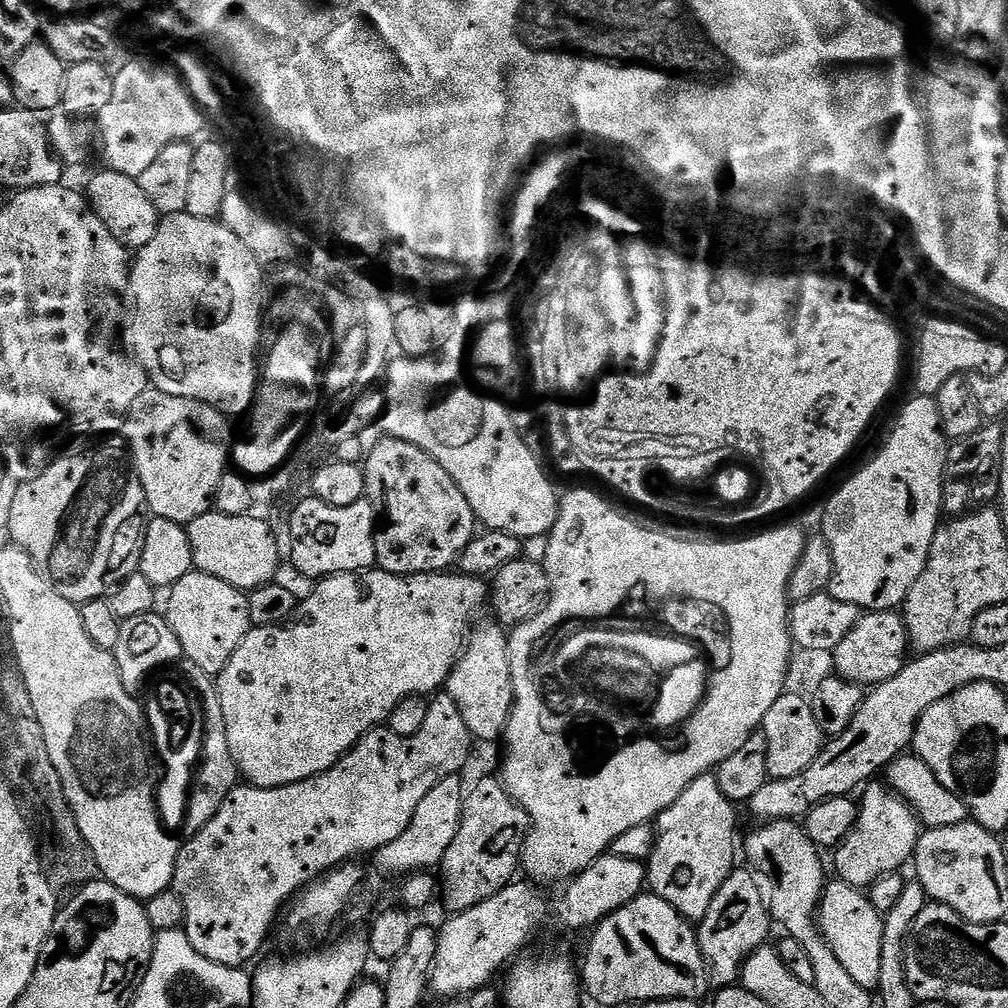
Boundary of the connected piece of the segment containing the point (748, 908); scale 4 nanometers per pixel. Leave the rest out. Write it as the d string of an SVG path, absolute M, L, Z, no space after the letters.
M732 871L722 882L722 890L714 894L706 918L699 921L698 935L708 979L717 989L731 988L739 981L744 964L759 948L769 943L768 935L774 929L774 921L762 902L762 894L754 882L751 871Z

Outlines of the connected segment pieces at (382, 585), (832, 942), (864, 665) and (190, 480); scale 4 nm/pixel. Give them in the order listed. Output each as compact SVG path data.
M369 570L359 574L330 576L321 579L317 583L320 585L305 600L303 597L298 618L274 628L253 627L252 631L246 634L242 646L234 650L234 658L230 658L228 665L220 671L216 680L216 689L218 698L222 702L222 718L226 718L226 738L230 741L230 754L234 754L236 769L251 787L281 788L321 776L326 770L333 768L341 758L348 755L367 732L381 727L387 721L389 714L404 700L412 696L427 697L429 695L427 692L439 693L447 685L452 667L460 659L460 653L464 651L465 643L474 625L481 619L480 611L483 608L485 611L486 601L490 596L489 585L481 577L448 575L452 574L395 576L389 572Z
M836 878L825 883L824 892L820 896L818 923L820 934L834 950L834 958L842 962L846 974L858 982L858 986L869 990L878 989L878 974L882 971L882 934L884 918L882 913L874 910L867 895L861 889L845 884Z
M893 610L861 615L854 630L850 630L850 634L846 634L842 642L838 642L830 660L836 663L834 672L841 680L848 680L851 684L861 686L875 686L901 672L909 656L910 645L904 617L899 611Z
M149 390L141 394L138 402L134 402L124 422L122 436L128 439L126 448L135 467L136 477L142 482L148 503L147 511L153 517L166 518L186 526L194 518L213 511L218 482L222 482L230 464L227 423L229 421L224 413L211 408L209 404L178 398L174 394Z

